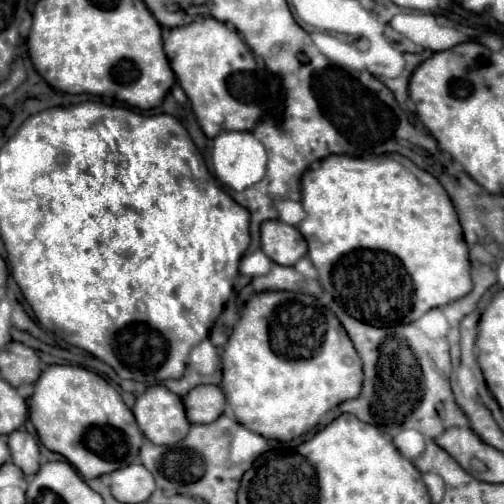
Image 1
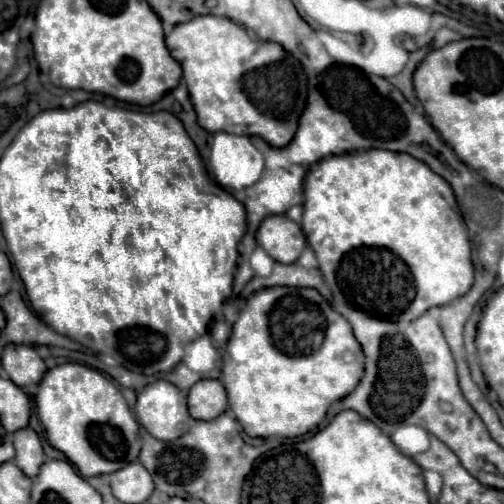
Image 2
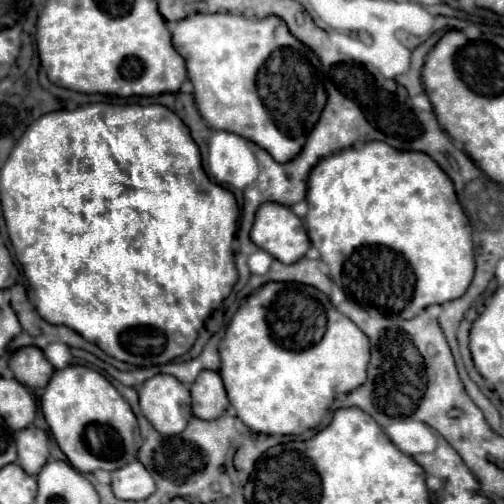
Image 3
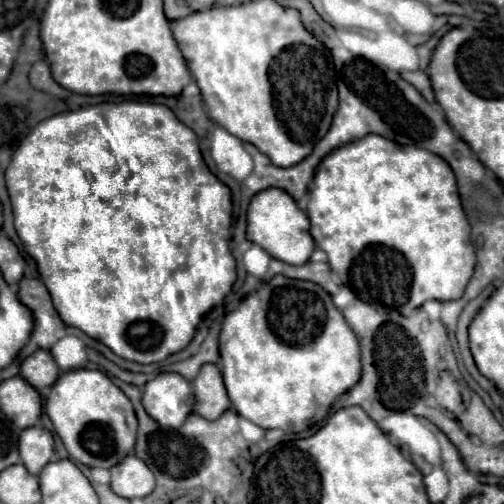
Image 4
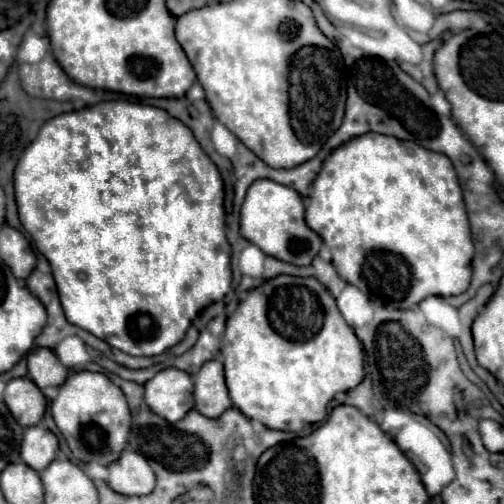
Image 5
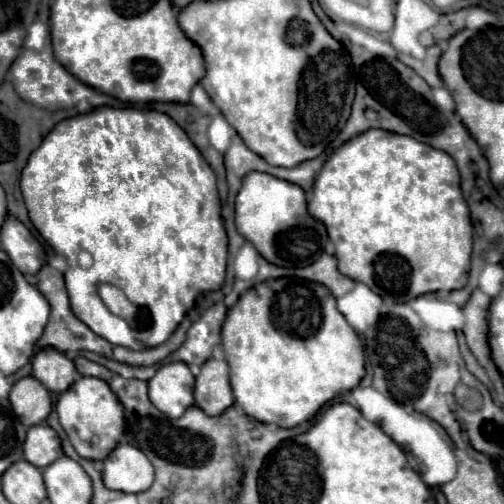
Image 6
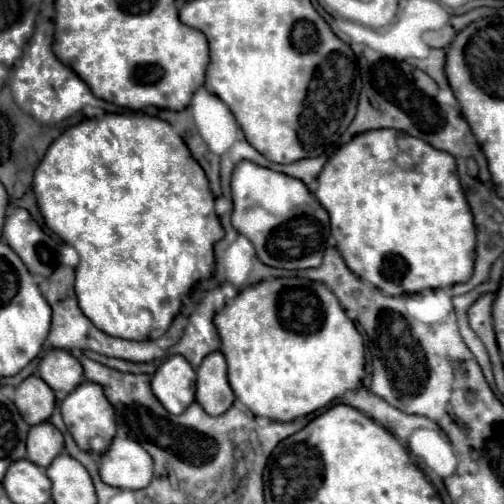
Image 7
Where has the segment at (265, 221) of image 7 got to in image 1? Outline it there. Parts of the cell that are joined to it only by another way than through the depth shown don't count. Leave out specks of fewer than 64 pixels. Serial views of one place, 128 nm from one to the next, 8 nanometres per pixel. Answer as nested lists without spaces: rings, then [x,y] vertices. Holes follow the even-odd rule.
[[[282,220],[262,222],[262,252],[282,266],[294,266],[306,252],[306,240],[298,228]]]

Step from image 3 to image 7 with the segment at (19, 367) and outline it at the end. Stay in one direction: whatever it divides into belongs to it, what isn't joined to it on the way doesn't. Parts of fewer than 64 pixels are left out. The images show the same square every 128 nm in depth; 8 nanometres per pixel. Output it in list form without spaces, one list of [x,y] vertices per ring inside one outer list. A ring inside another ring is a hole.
[[[50,350],[42,356],[38,372],[54,392],[72,392],[82,382],[82,364],[64,350]]]

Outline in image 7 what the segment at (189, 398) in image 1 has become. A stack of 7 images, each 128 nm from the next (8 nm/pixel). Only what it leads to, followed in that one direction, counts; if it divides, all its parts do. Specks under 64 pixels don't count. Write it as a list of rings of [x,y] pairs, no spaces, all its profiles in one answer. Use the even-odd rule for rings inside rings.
[[[220,352],[208,354],[196,374],[196,402],[212,416],[226,412],[234,402],[234,392],[228,384],[224,356]]]

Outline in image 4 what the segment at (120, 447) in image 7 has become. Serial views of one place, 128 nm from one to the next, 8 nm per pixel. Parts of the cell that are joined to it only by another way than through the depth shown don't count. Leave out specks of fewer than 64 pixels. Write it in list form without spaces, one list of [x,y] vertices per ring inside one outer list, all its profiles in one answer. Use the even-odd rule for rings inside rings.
[[[126,456],[110,468],[110,488],[122,498],[144,498],[154,490],[152,470],[136,456]]]

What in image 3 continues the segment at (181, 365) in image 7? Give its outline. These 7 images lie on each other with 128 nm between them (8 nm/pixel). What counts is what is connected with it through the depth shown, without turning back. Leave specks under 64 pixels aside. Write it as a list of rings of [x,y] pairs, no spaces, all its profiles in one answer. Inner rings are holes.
[[[156,374],[140,390],[140,408],[158,432],[180,434],[192,418],[190,390],[170,374]]]

